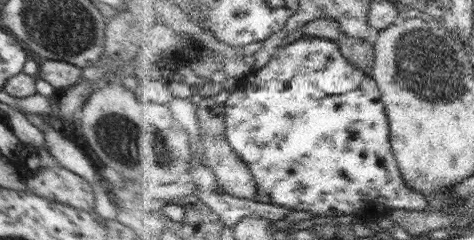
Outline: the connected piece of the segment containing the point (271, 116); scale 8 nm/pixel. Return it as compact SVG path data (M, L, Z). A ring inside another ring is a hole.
M305 35L285 47L279 47L272 55L270 62L262 69L249 74L243 82L238 83L236 90L231 95L226 105L226 123L228 126L228 139L234 149L247 161L251 171L258 181L258 194L260 200L269 204L279 204L294 210L308 210L316 216L347 216L348 214L366 219L366 222L378 221L397 209L427 210L431 209L429 200L422 193L413 190L407 184L406 177L402 174L394 145L391 140L390 117L383 100L382 89L372 73L358 70L355 65L342 53L339 42L330 38Z

